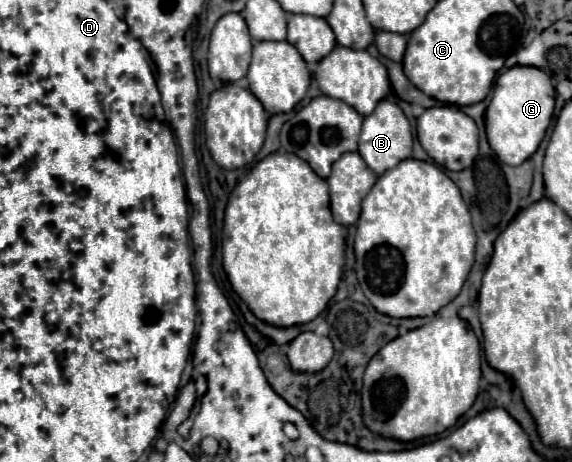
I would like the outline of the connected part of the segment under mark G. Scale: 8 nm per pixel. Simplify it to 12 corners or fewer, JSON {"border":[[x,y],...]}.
{"border":[[511,67],[485,111],[487,139],[506,165],[539,147],[555,89],[537,67]]}

